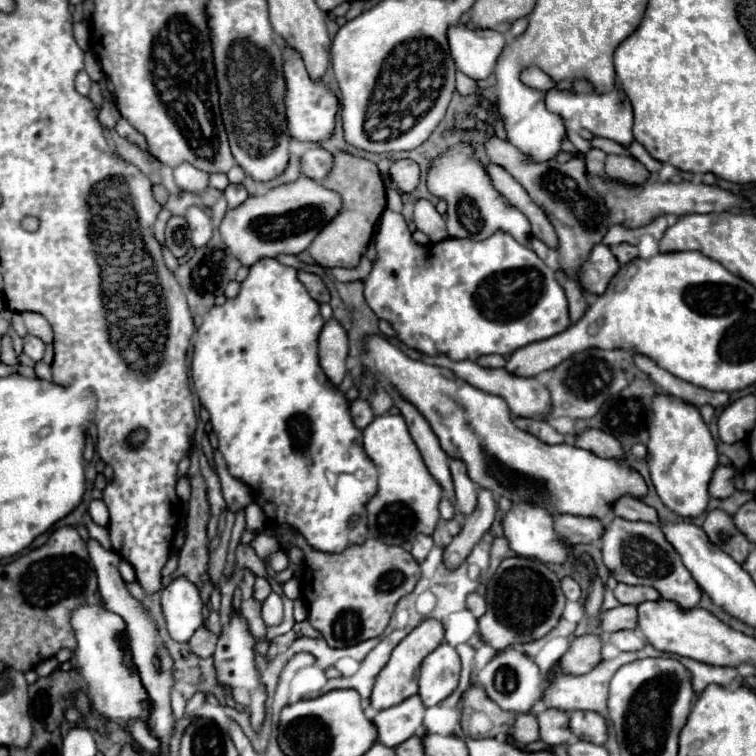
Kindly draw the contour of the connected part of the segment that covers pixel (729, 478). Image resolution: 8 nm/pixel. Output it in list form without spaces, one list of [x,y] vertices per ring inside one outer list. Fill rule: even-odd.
[[[718,466],[710,480],[710,496],[728,498],[736,490],[736,470],[732,466]]]

